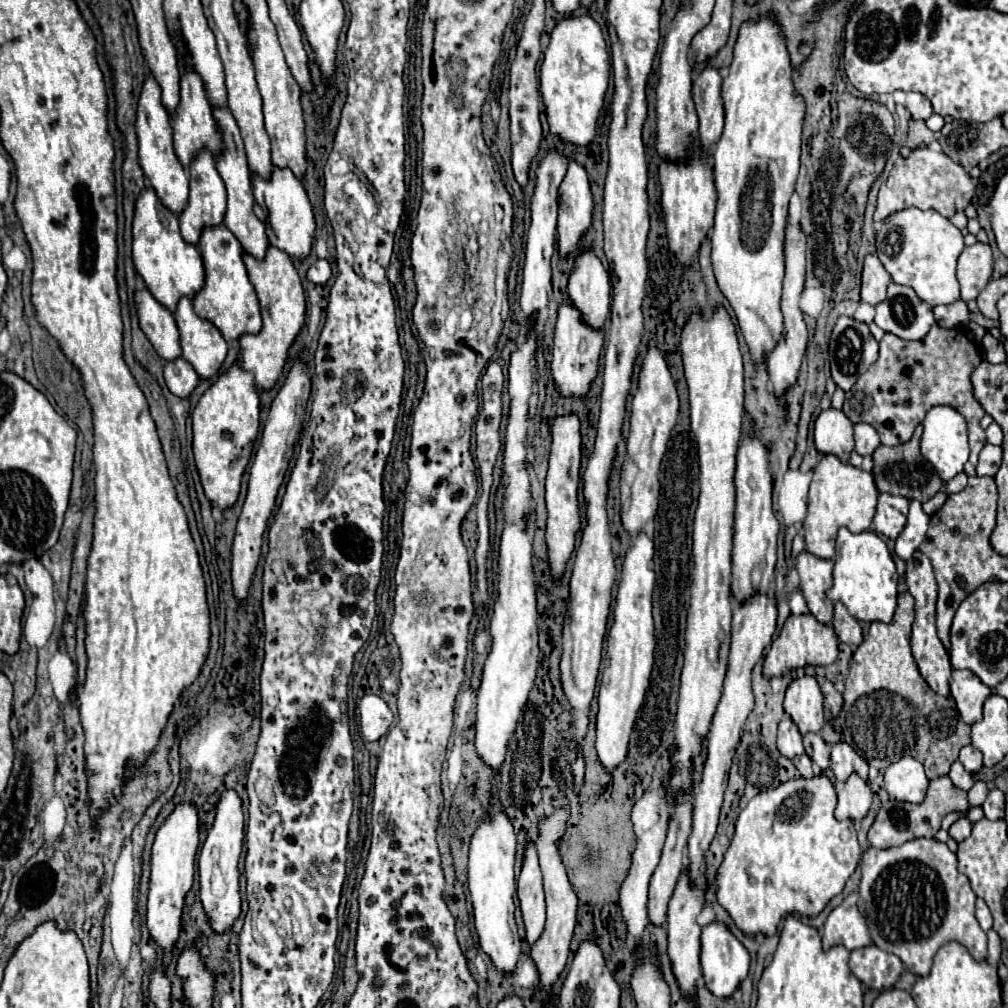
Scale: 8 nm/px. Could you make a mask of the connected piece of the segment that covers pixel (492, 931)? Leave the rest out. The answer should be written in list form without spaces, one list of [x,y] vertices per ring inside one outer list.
[[[491,800],[495,812],[491,814],[489,822],[479,824],[479,828],[473,834],[471,848],[469,848],[469,894],[473,902],[473,916],[475,916],[475,930],[479,936],[479,944],[483,952],[491,958],[495,970],[503,976],[513,974],[519,954],[521,954],[521,942],[517,934],[517,924],[513,918],[515,904],[513,904],[513,892],[515,892],[515,834],[513,826],[503,814],[501,802]]]

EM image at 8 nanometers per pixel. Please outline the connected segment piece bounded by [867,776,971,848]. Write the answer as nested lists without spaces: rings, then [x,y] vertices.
[[[939,776],[935,780],[931,780],[929,790],[927,790],[927,798],[921,804],[907,804],[907,802],[897,802],[897,800],[889,800],[881,806],[871,830],[869,830],[869,844],[875,848],[893,848],[893,846],[901,846],[909,840],[915,838],[933,838],[939,828],[941,828],[941,820],[951,814],[951,812],[967,812],[969,800],[967,800],[967,792],[957,788],[949,776]]]

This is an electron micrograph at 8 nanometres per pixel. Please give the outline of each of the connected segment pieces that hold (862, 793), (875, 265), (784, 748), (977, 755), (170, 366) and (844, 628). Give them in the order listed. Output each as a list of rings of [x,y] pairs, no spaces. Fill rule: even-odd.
[[[851,774],[847,782],[837,784],[837,796],[839,804],[835,810],[837,820],[863,820],[871,808],[871,788],[865,784],[863,778],[857,774]]]
[[[867,254],[863,264],[863,282],[861,282],[861,302],[871,306],[885,300],[885,290],[891,284],[889,272],[879,262],[877,254]]]
[[[785,716],[785,718],[781,720],[781,724],[779,724],[777,750],[779,750],[785,758],[789,758],[789,760],[793,760],[795,756],[799,756],[799,754],[805,752],[805,750],[803,750],[803,744],[801,744],[801,734],[799,734],[797,726],[793,724],[793,720],[791,720],[789,716]]]
[[[965,746],[959,752],[959,762],[965,766],[967,772],[973,774],[973,772],[979,772],[983,768],[983,754],[973,746]]]
[[[177,358],[165,364],[165,384],[175,396],[187,398],[199,384],[199,376],[191,364],[187,364],[187,360]]]
[[[835,602],[833,628],[835,628],[839,640],[849,644],[849,646],[859,646],[861,640],[863,640],[863,632],[861,632],[859,622],[847,612],[845,604],[841,604],[841,602]]]

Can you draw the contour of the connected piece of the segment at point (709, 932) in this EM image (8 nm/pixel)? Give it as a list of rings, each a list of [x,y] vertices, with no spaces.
[[[711,922],[703,928],[701,934],[701,972],[705,986],[711,994],[717,998],[731,998],[735,990],[739,990],[739,984],[747,978],[749,972],[749,952],[745,946],[721,924],[721,922]]]

